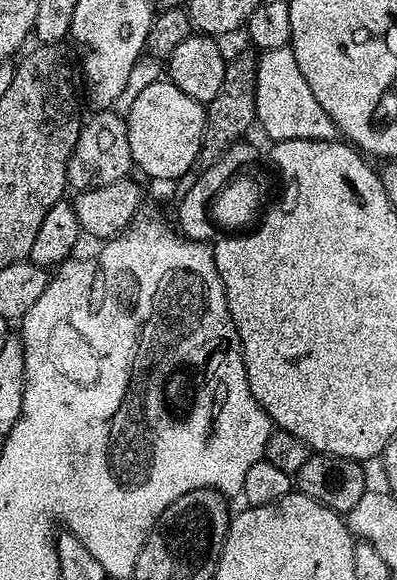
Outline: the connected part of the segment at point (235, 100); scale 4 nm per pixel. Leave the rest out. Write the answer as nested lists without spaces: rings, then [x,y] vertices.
[[[231,58],[227,63],[224,83],[221,92],[206,105],[204,114],[206,124],[203,129],[202,146],[199,149],[196,160],[190,166],[190,170],[182,174],[174,181],[173,198],[181,199],[193,188],[202,172],[207,172],[213,167],[221,155],[227,151],[233,143],[240,141],[243,135],[255,122],[255,65],[252,59]]]

